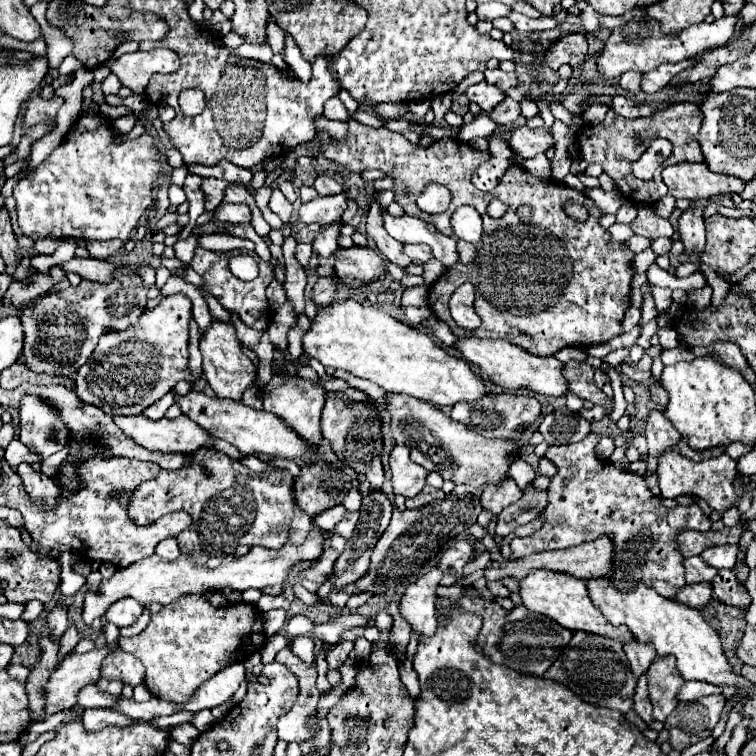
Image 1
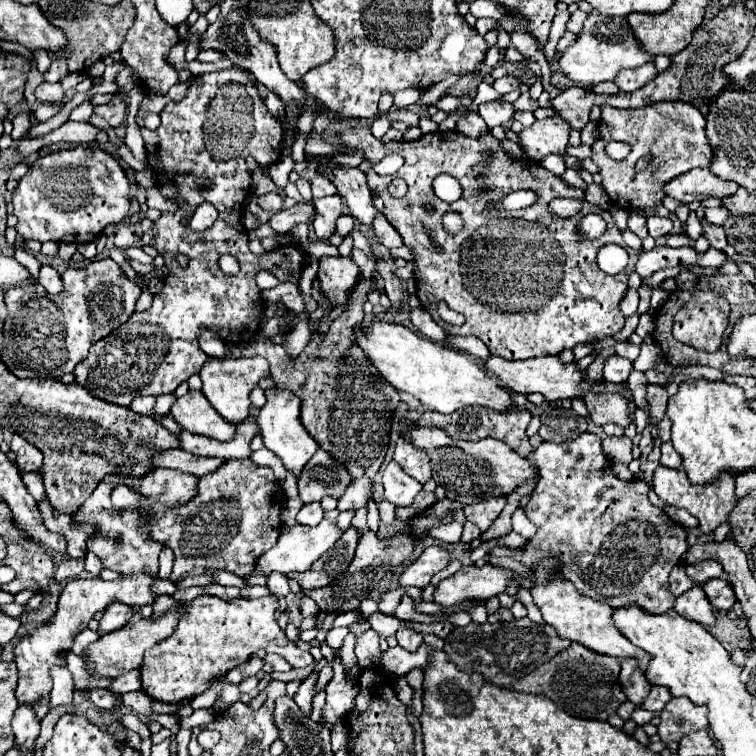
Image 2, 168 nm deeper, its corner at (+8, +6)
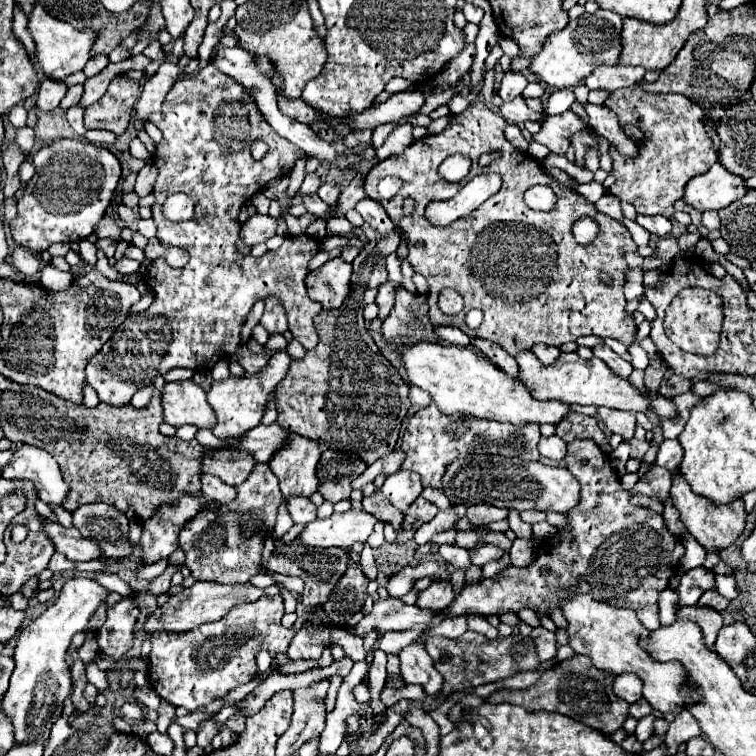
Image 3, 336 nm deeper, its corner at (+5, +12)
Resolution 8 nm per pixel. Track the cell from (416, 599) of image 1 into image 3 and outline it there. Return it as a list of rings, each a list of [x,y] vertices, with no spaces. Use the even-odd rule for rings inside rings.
[[[409,644],[399,652],[401,662],[401,676],[405,684],[419,684],[423,686],[427,696],[437,696],[443,684],[443,678],[431,668],[431,660],[427,660],[427,652],[417,644]]]

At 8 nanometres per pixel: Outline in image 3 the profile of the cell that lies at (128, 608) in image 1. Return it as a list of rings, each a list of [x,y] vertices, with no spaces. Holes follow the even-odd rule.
[[[123,598],[115,606],[107,608],[107,620],[97,630],[99,652],[113,660],[123,658],[129,652],[129,648],[133,646],[135,622],[137,622],[139,614],[141,614],[141,610],[133,604],[131,598]]]

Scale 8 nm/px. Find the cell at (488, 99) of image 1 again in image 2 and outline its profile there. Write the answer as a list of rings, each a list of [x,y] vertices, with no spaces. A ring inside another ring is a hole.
[[[494,100],[494,102],[484,102],[478,106],[478,114],[484,118],[488,128],[494,126],[508,126],[514,118],[514,108],[512,104],[504,100]]]

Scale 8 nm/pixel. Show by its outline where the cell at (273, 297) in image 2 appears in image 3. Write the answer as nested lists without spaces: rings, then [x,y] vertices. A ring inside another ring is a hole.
[[[275,298],[265,300],[265,312],[259,324],[269,332],[269,336],[283,334],[287,330],[287,314],[283,314],[283,306]]]

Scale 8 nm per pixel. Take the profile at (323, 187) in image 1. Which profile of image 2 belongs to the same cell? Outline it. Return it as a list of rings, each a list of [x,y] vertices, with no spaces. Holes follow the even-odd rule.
[[[318,174],[312,178],[312,194],[314,194],[314,198],[332,196],[332,194],[336,194],[336,186],[326,176]]]

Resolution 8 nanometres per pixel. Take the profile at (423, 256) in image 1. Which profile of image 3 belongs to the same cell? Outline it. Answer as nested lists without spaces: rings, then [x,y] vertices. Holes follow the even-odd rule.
[[[363,198],[363,200],[355,206],[355,210],[357,210],[357,212],[363,216],[363,220],[365,220],[371,228],[375,228],[381,236],[387,236],[387,232],[393,232],[393,230],[395,230],[391,218],[387,216],[387,212],[383,212],[383,206],[381,206],[379,202],[375,202],[375,200],[371,200],[371,198]]]

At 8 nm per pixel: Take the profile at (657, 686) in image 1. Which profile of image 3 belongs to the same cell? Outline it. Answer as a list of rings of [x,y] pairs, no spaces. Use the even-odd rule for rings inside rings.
[[[645,716],[645,718],[641,718],[639,722],[637,722],[637,730],[635,730],[635,738],[639,740],[639,742],[643,742],[643,740],[647,740],[651,734],[653,734],[653,716]]]

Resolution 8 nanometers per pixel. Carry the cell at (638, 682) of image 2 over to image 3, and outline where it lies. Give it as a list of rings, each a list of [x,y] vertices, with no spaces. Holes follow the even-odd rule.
[[[623,674],[623,676],[617,676],[613,680],[613,692],[615,696],[623,698],[625,702],[633,704],[641,698],[641,680],[637,676],[631,676],[631,674]]]

